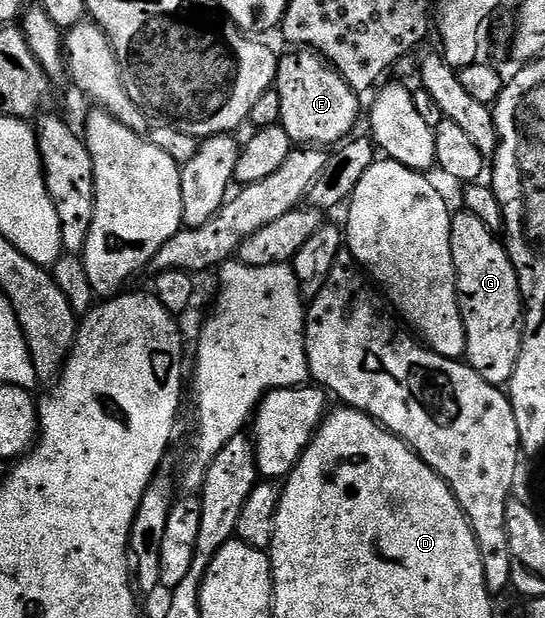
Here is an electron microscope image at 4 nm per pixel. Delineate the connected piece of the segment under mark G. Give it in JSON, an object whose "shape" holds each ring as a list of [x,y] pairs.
{"shape":[[[468,212],[454,213],[451,224],[451,256],[457,273],[457,299],[461,302],[467,336],[467,364],[487,384],[508,387],[521,351],[523,303],[517,269],[511,264],[502,239]]]}

